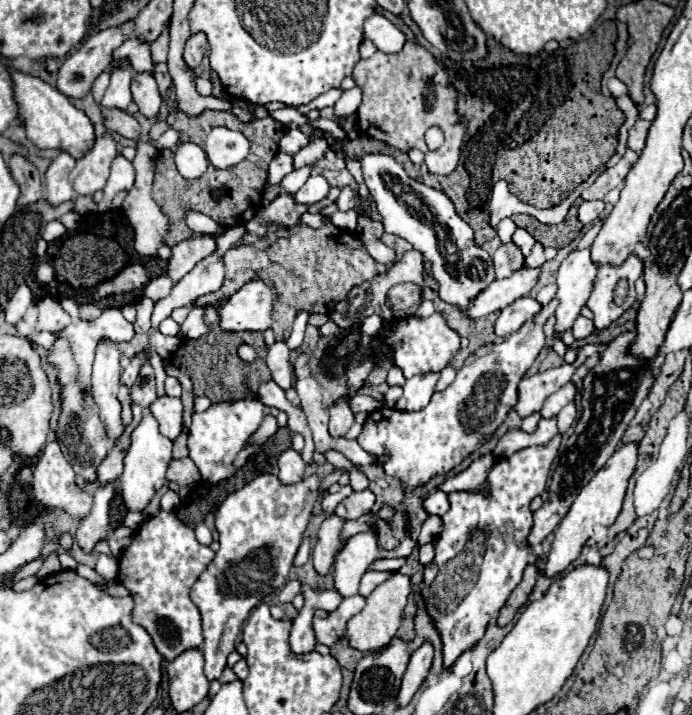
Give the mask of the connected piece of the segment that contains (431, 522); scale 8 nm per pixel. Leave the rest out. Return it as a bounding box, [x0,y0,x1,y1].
[418,516,440,544]

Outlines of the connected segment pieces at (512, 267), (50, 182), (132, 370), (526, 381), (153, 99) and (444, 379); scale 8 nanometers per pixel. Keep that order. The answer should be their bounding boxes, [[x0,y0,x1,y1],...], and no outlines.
[[494,244,524,278],[46,152,76,206],[120,352,144,386],[514,344,606,418],[132,72,162,118],[436,364,456,390]]

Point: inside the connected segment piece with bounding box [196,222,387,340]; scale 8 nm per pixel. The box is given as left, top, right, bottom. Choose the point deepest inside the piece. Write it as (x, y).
(312, 270)

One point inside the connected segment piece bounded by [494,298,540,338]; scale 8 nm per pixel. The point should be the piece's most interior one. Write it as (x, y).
(514, 315)

